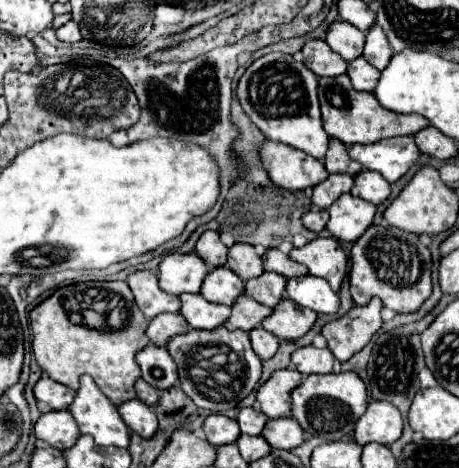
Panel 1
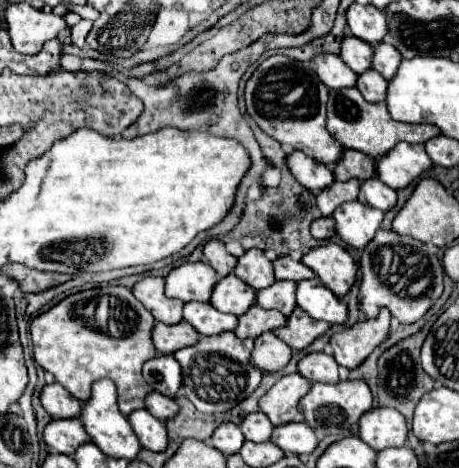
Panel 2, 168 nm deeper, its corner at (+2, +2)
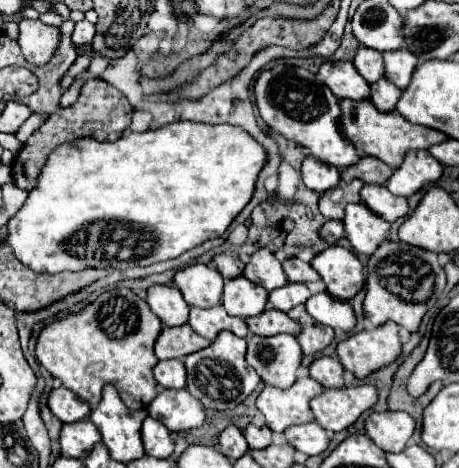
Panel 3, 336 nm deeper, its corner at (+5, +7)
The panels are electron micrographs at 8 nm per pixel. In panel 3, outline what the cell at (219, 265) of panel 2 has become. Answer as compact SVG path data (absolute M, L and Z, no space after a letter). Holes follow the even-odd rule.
M220 253L220 255L216 255L212 261L214 261L216 269L220 271L220 275L222 275L224 279L230 279L230 277L238 277L238 275L242 275L244 263L242 263L236 255Z

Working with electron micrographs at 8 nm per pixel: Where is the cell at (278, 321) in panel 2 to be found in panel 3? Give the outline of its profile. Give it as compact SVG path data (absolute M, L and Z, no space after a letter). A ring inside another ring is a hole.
M266 307L262 311L262 315L256 315L256 317L248 317L246 319L246 325L248 325L248 331L254 333L254 335L278 335L278 333L288 333L288 335L296 335L300 325L296 321L292 321L286 313L278 311L278 309L272 309L272 307Z

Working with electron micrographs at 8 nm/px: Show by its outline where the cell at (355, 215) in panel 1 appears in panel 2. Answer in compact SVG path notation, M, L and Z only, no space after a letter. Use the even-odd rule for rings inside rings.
M345 202L333 214L337 222L337 234L341 240L357 250L363 250L381 228L383 212L361 202Z

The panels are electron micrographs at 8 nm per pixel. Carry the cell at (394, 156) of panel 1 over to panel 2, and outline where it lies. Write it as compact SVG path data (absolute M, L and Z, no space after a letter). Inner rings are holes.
M399 142L377 162L377 178L393 190L407 188L415 178L433 166L423 144Z

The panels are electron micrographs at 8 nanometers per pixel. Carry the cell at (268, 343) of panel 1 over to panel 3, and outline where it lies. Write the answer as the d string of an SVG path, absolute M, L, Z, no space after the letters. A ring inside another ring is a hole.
M270 335L248 337L246 361L256 369L264 383L288 389L296 381L296 369L300 365L302 351L294 335Z

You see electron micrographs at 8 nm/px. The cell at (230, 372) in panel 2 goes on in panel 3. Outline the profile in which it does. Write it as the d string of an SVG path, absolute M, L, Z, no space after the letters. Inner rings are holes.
M230 331L218 333L214 343L206 349L190 353L184 357L186 365L186 391L198 399L206 409L234 409L242 403L260 383L258 373L246 365L246 339L238 337Z

